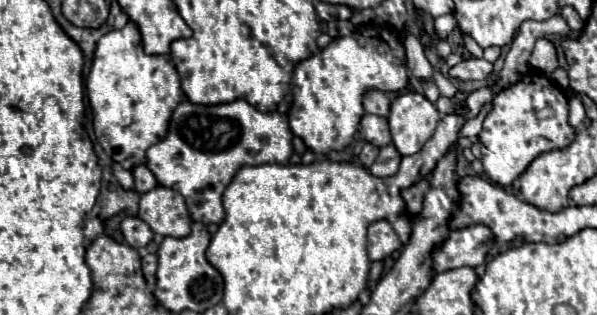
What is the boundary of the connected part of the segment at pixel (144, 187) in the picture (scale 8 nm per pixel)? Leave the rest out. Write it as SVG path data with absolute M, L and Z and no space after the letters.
M144 164L136 166L132 174L134 174L134 190L140 192L140 194L144 194L144 192L148 192L148 190L152 190L152 188L158 186L156 176Z

